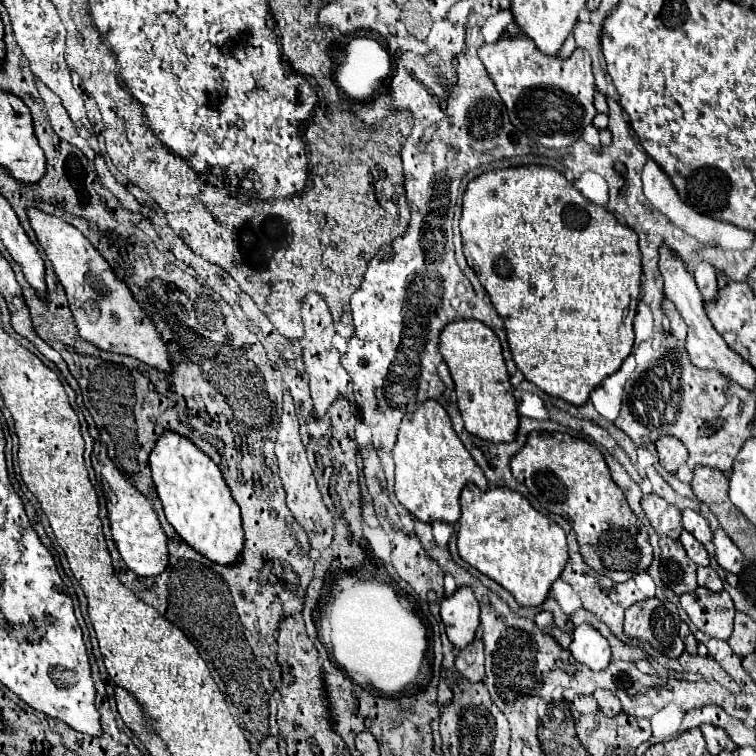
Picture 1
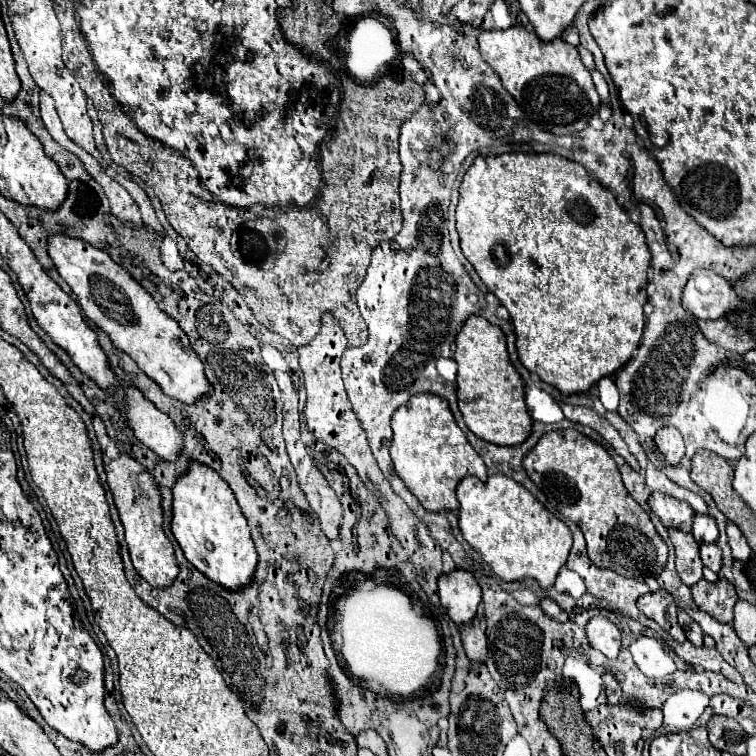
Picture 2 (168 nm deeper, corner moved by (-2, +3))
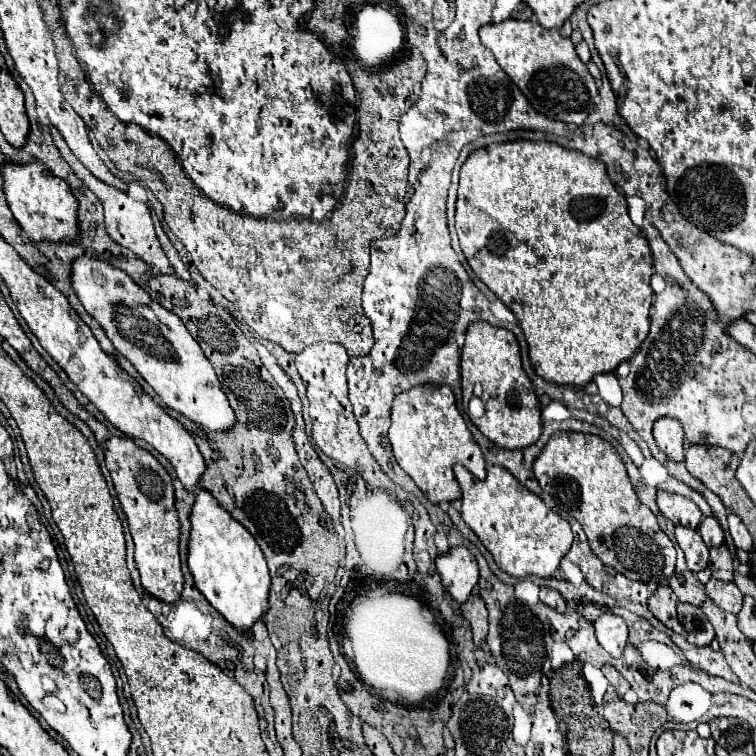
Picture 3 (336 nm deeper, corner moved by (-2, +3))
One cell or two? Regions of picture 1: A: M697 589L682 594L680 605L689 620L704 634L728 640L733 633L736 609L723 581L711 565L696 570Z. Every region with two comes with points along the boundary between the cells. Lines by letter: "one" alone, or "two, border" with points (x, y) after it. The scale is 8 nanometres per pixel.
A: two, border (698, 587), (708, 587), (712, 590), (724, 589)

